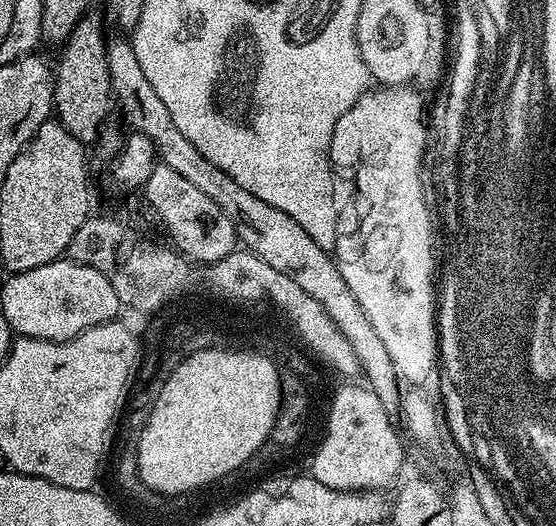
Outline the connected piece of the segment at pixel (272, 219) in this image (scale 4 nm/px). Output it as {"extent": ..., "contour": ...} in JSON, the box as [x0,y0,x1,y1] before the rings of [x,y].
{"extent":[106,37,402,411],"contour":[[[120,37],[108,41],[106,63],[110,67],[110,83],[115,104],[120,105],[126,120],[132,124],[133,130],[145,133],[154,143],[157,158],[163,164],[174,167],[182,179],[190,179],[198,191],[210,195],[217,210],[223,216],[229,217],[236,229],[239,244],[258,259],[270,263],[274,271],[290,275],[306,295],[323,301],[328,314],[335,319],[336,324],[347,333],[350,343],[354,347],[354,355],[360,360],[363,376],[368,376],[367,384],[376,393],[384,408],[392,411],[397,408],[402,396],[402,381],[400,377],[392,375],[392,365],[388,365],[388,353],[384,353],[384,345],[372,337],[370,319],[366,319],[366,311],[358,307],[358,301],[342,279],[335,260],[329,250],[316,242],[301,225],[286,211],[278,211],[278,207],[270,207],[262,199],[258,199],[250,191],[246,191],[230,175],[226,175],[218,167],[214,167],[199,151],[193,147],[178,131],[178,123],[170,115],[168,105],[158,96],[158,91],[150,87],[150,79],[146,79],[146,71],[142,71],[142,63],[138,63],[138,55],[134,55],[131,40]]]}

